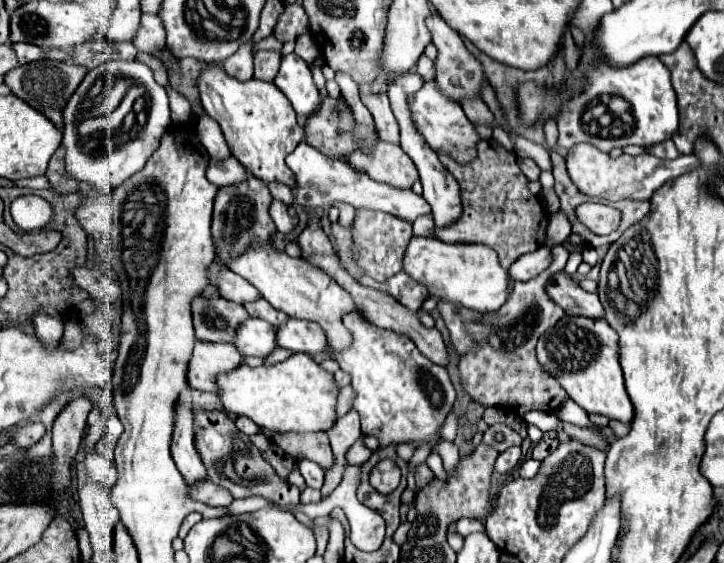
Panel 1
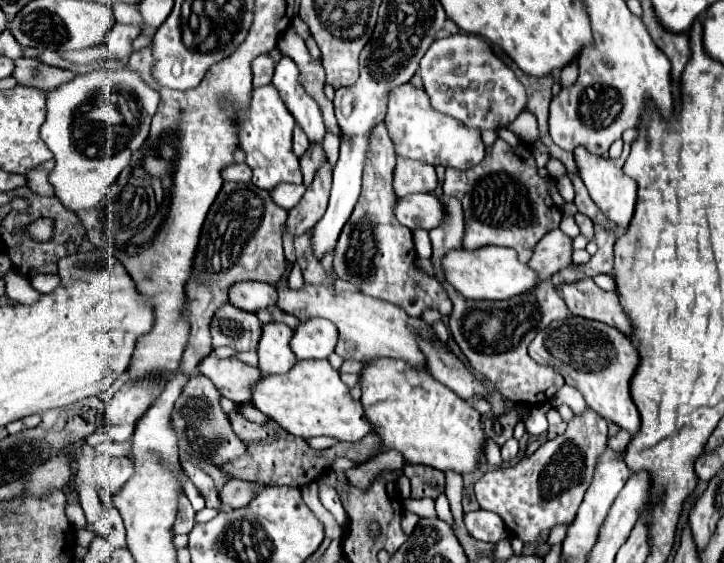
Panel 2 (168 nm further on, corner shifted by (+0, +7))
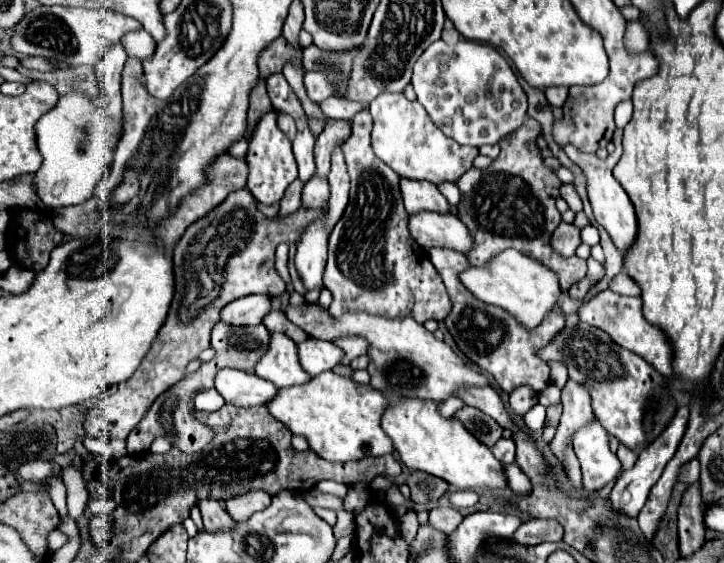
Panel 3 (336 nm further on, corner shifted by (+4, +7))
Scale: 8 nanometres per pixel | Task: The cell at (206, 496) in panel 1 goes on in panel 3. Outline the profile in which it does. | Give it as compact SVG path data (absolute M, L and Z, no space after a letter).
M249 491L245 495L229 499L229 503L225 503L225 507L235 521L245 521L253 513L269 507L269 503L271 503L271 497L265 491Z

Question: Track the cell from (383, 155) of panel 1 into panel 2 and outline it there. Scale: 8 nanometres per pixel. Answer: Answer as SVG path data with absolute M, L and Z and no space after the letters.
M397 157L393 171L393 189L399 197L411 193L431 193L437 187L435 169L429 163L417 163L417 159Z

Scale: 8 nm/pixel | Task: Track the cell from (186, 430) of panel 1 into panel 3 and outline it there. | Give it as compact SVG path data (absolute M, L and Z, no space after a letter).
M203 499L203 501L199 501L199 509L203 515L205 529L209 529L209 531L223 531L223 529L233 527L233 523L235 523L231 519L231 515L225 511L225 505L221 501Z

